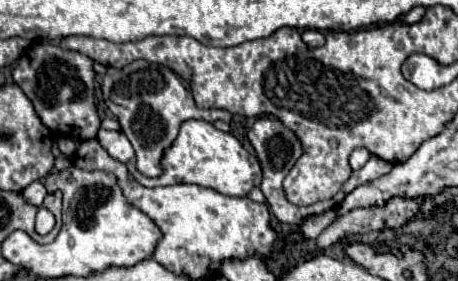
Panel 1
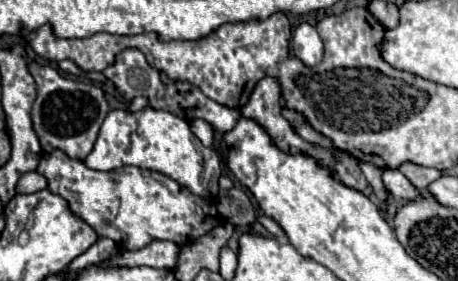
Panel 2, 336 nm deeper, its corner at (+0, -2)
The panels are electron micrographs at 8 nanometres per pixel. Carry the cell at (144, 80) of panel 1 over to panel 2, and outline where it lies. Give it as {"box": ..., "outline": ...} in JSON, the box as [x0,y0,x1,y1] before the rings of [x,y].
{"box":[102,49,240,133],"outline":[[[124,49],[118,57],[116,57],[116,63],[108,69],[102,71],[114,85],[116,89],[124,95],[124,99],[132,101],[134,97],[142,95],[148,99],[148,107],[150,109],[162,109],[162,111],[170,111],[172,115],[178,115],[186,121],[194,121],[194,119],[204,119],[208,121],[218,133],[228,133],[228,129],[234,129],[236,121],[240,119],[240,111],[238,109],[230,109],[230,107],[224,107],[216,101],[212,101],[210,97],[206,97],[198,87],[186,83],[186,81],[174,81],[174,83],[168,83],[164,85],[162,79],[160,79],[160,73],[150,67],[146,61],[144,61],[144,55],[138,51],[138,49]]]}

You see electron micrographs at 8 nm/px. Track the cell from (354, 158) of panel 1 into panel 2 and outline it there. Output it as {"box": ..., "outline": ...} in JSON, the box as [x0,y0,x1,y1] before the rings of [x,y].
{"box":[382,169,418,200],"outline":[[[398,169],[384,170],[382,179],[386,190],[393,197],[405,200],[414,200],[418,197],[416,188]]]}

